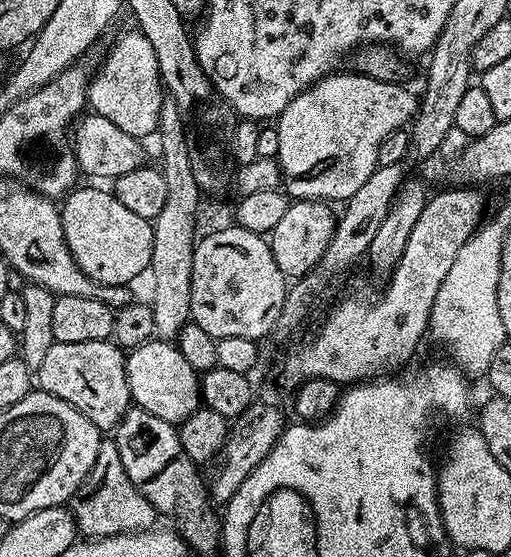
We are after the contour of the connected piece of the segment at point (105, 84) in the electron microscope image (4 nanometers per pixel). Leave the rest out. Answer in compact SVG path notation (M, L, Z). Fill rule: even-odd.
M130 28L126 34L121 34L114 40L113 47L110 48L109 55L105 58L105 63L98 68L97 74L95 70L92 75L87 91L87 102L92 113L111 120L111 124L116 124L117 127L123 128L123 132L139 140L145 140L149 133L152 135L156 131L164 97L159 60L155 60L155 48L151 48L151 40L147 40L147 36L143 36L136 28Z

